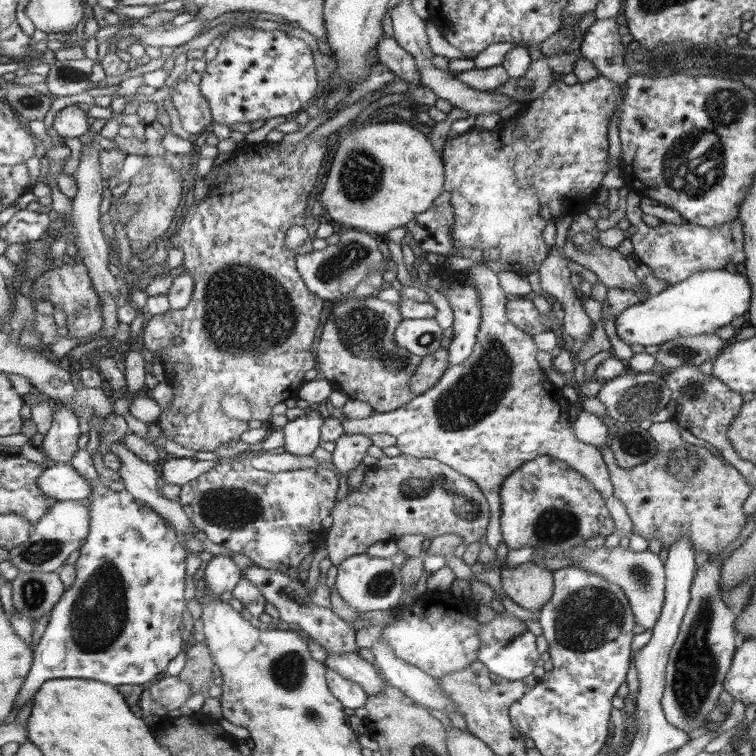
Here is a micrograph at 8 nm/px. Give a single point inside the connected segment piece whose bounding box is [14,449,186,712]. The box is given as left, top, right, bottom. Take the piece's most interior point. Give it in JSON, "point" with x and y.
{"point":[119,623]}

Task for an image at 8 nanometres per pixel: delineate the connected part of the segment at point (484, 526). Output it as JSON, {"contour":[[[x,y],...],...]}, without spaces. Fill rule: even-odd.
{"contour":[[[402,454],[394,458],[385,456],[375,466],[368,467],[360,487],[354,491],[348,489],[348,495],[337,502],[331,516],[333,523],[323,536],[323,544],[328,551],[328,560],[338,566],[345,558],[366,553],[368,547],[376,542],[390,541],[404,535],[421,534],[432,540],[443,534],[457,534],[463,536],[463,542],[469,545],[479,541],[487,533],[491,522],[491,508],[485,493],[473,479],[438,460]]]}

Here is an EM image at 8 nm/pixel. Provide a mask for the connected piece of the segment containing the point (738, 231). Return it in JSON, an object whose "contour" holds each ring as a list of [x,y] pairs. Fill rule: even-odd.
{"contour":[[[638,208],[628,210],[628,218],[637,228],[636,233],[629,238],[633,254],[640,259],[640,264],[648,265],[652,274],[666,280],[669,286],[685,281],[698,272],[724,270],[728,264],[742,264],[742,260],[746,260],[742,252],[742,236],[745,236],[745,232],[742,232],[743,222],[740,219],[712,228],[687,221],[683,225],[663,222],[651,227],[642,222],[640,214],[643,213]]]}

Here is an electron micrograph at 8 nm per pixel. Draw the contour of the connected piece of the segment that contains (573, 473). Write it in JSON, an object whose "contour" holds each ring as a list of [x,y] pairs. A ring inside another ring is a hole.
{"contour":[[[548,456],[526,462],[517,469],[501,486],[501,533],[503,542],[509,550],[523,546],[535,546],[557,556],[593,536],[605,536],[614,532],[614,522],[608,514],[604,498],[594,488],[592,481],[584,478],[580,472],[568,467],[562,461],[554,461]]]}

